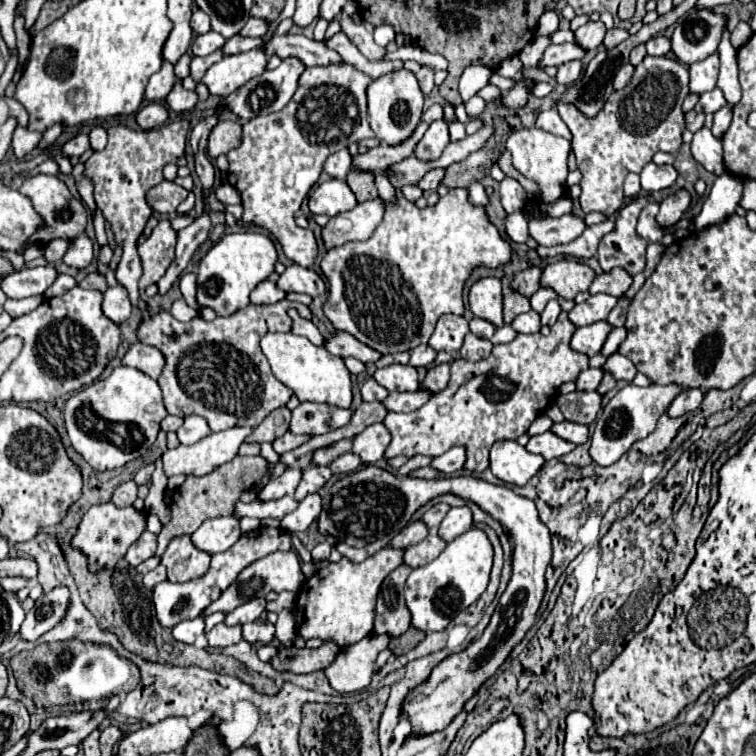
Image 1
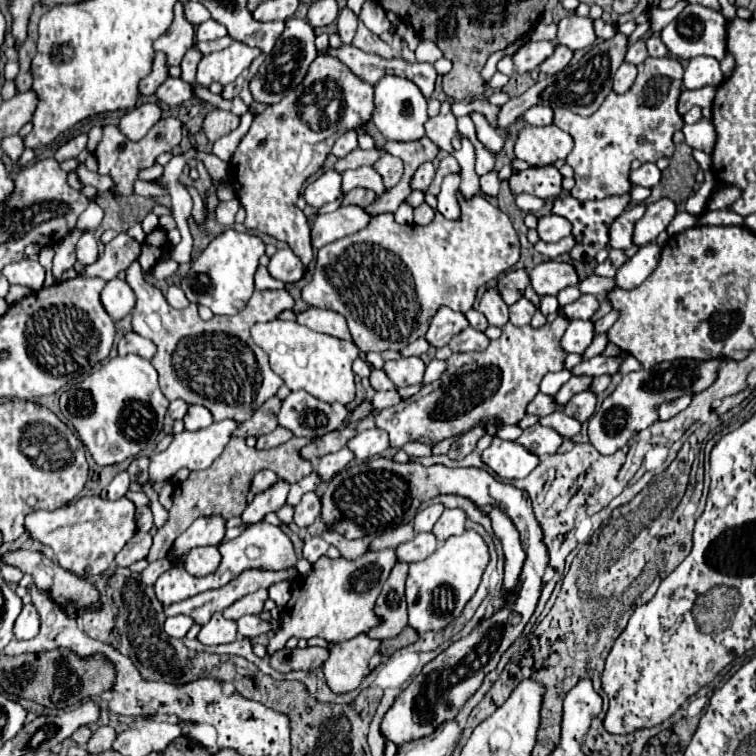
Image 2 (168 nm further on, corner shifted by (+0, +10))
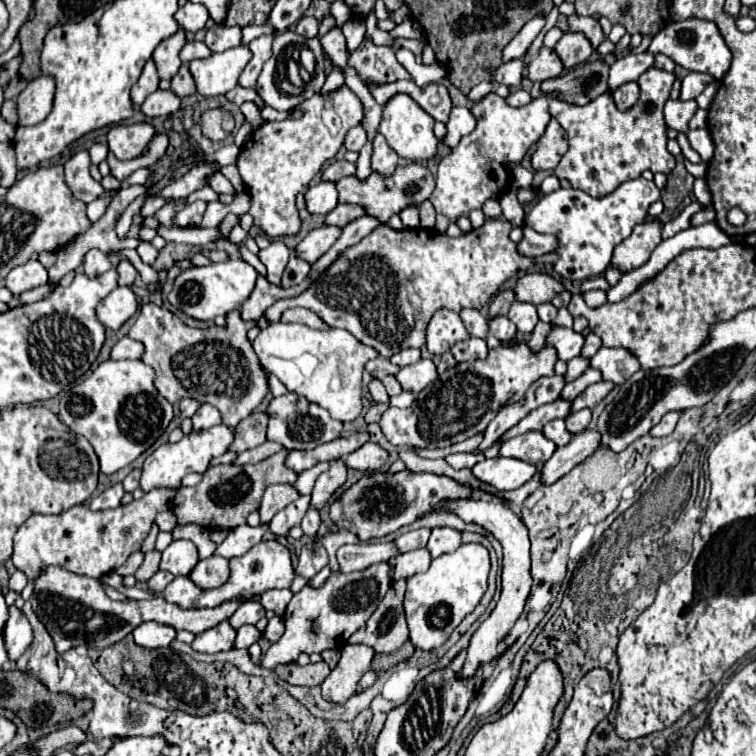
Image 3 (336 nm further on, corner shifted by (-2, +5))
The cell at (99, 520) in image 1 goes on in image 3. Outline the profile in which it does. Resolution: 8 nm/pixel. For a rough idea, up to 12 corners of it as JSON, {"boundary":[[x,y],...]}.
{"boundary":[[177,489],[31,515],[11,559],[99,579],[141,549]]}

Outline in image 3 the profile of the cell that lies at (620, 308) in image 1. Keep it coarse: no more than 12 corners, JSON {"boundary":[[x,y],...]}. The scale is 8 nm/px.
{"boundary":[[593,331],[587,335],[581,355],[593,357],[599,347],[601,339]]}

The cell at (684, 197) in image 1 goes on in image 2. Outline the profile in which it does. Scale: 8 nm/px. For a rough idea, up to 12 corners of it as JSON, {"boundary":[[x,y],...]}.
{"boundary":[[669,198],[649,204],[635,224],[633,244],[643,246],[669,226],[675,204]]}

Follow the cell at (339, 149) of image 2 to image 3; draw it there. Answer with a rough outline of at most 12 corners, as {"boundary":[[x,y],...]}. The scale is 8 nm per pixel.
{"boundary":[[361,125],[349,129],[347,151],[361,151],[367,133]]}

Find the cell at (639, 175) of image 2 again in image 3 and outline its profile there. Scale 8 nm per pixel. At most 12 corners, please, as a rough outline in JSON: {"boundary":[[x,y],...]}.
{"boundary":[[645,177],[593,199],[557,189],[525,217],[559,239],[555,271],[605,273],[661,197]]}

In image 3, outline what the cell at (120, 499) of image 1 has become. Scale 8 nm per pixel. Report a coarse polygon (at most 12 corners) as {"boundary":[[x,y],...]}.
{"boundary":[[117,483],[91,501],[93,511],[121,505],[125,495]]}

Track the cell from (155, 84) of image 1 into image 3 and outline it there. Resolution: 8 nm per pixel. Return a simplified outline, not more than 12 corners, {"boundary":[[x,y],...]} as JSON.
{"boundary":[[149,59],[131,89],[131,101],[141,105],[159,89],[155,61]]}

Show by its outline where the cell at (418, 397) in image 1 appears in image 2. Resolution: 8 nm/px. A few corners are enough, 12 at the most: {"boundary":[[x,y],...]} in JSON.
{"boundary":[[397,390],[377,392],[371,400],[375,410],[401,404]]}

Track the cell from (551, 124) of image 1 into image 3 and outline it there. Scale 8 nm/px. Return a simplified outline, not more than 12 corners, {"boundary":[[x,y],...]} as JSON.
{"boundary":[[495,93],[475,131],[439,161],[435,211],[455,221],[509,189],[551,119],[547,97],[515,109]]}

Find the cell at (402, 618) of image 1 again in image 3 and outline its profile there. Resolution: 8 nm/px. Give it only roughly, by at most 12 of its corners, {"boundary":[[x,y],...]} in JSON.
{"boundary":[[393,581],[371,619],[349,637],[377,653],[409,637],[405,581]]}

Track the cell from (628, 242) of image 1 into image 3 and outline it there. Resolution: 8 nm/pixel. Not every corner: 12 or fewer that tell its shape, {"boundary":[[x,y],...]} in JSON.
{"boundary":[[603,275],[585,279],[581,291],[589,289],[609,289]]}

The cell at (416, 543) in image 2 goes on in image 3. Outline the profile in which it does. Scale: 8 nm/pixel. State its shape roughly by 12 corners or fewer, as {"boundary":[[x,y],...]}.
{"boundary":[[427,547],[399,553],[393,559],[393,581],[427,571]]}

